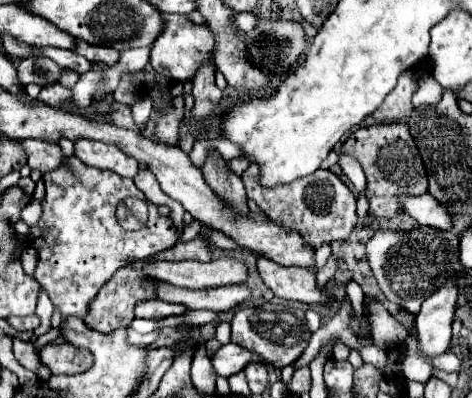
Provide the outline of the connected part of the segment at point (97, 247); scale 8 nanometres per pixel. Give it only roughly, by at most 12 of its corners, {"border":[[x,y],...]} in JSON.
{"border":[[73,155],[45,173],[29,243],[63,317],[179,231],[149,203],[125,231],[131,179]]}

